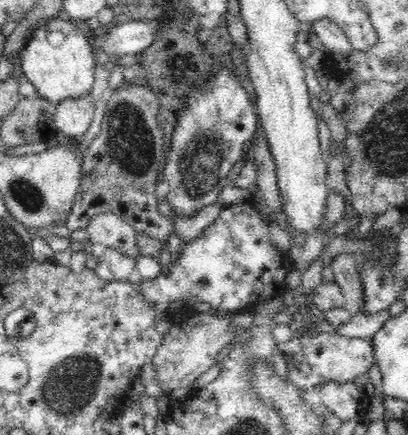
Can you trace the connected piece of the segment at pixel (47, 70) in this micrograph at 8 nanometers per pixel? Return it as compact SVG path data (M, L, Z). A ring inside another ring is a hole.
M59 16L47 20L43 26L29 31L23 51L18 55L23 72L23 80L30 81L38 96L51 103L59 103L68 98L80 98L89 94L94 82L96 60L90 39L74 26L69 19Z

